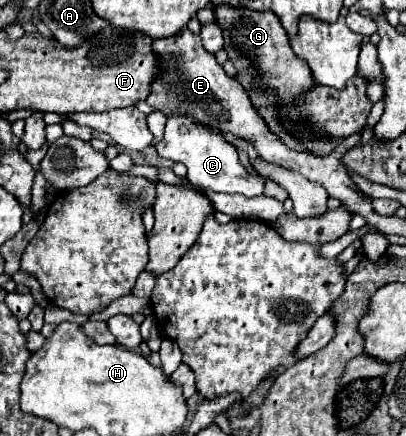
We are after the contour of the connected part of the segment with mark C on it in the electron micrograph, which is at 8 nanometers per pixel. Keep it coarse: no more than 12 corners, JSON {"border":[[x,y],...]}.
{"border":[[171,117],[157,145],[183,163],[187,179],[217,193],[257,197],[251,177],[221,133]]}

